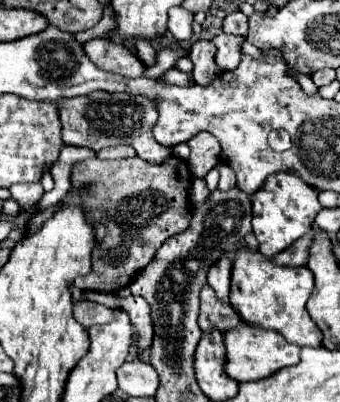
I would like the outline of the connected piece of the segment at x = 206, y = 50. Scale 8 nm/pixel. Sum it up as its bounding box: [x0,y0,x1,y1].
[188,41,220,87]

